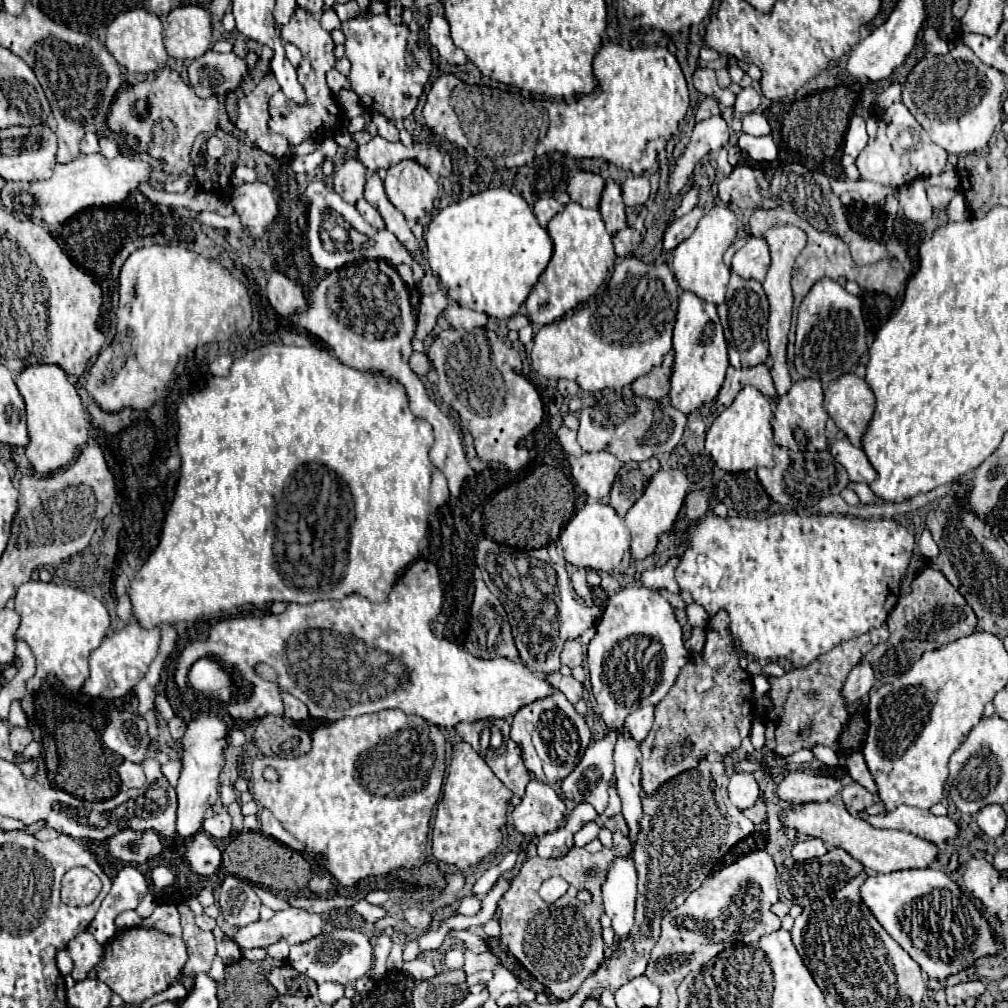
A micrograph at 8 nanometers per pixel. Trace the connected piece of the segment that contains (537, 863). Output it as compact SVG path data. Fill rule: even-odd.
M619 831L613 833L613 849L601 849L599 853L587 853L585 849L571 847L565 857L543 859L539 855L523 861L519 875L513 879L507 893L499 899L501 907L501 943L525 965L525 969L543 983L557 999L569 999L581 983L599 969L603 961L603 939L599 917L603 915L601 885L607 877L607 869L615 857L627 857L633 845L629 835ZM597 867L597 875L585 877L585 869ZM551 875L565 877L569 881L569 891L555 903L545 903L539 897L539 887ZM579 891L589 891L591 901L581 903L577 899Z

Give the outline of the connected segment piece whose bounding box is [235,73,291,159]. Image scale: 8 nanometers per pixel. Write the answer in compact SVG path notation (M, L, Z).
M269 73L247 97L239 99L239 119L237 127L247 133L247 137L265 153L281 159L291 155L287 141L281 135L269 131L269 99L273 93L279 91L279 83L275 81L273 73Z

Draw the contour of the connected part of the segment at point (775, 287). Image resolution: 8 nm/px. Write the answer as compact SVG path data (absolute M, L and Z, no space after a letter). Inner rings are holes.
M787 225L787 227L773 227L767 231L765 241L769 245L771 251L771 267L769 273L763 281L763 289L767 293L769 299L769 327L767 327L767 335L769 335L769 351L771 351L771 359L773 359L773 381L775 381L775 389L779 395L787 393L791 387L791 375L787 369L787 359L785 359L785 347L787 347L787 333L789 333L789 323L791 323L791 311L793 311L793 295L791 295L791 271L793 271L793 263L797 259L797 255L803 251L805 247L805 233L799 227Z

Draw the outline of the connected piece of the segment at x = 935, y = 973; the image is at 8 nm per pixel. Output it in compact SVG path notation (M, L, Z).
M925 867L901 869L893 873L871 873L861 883L861 901L865 901L865 907L871 909L881 927L911 955L911 959L917 961L929 977L935 977L939 981L945 981L949 975L973 965L979 957L995 955L1003 949L1003 945L989 933L989 923L977 911L973 901L943 871Z

